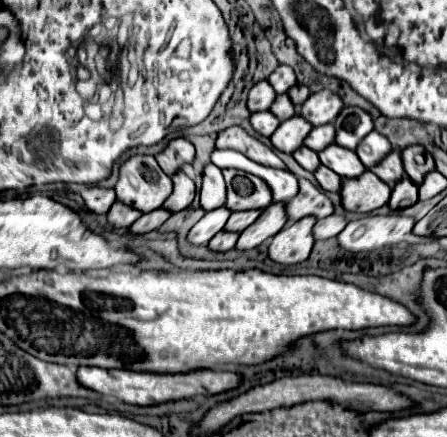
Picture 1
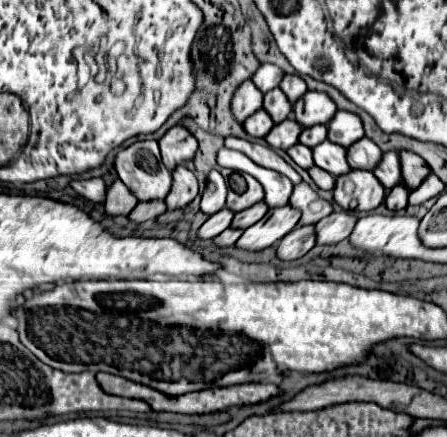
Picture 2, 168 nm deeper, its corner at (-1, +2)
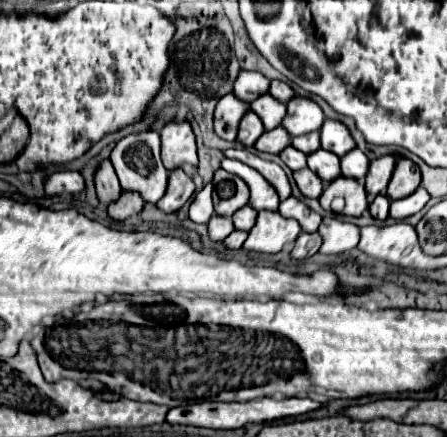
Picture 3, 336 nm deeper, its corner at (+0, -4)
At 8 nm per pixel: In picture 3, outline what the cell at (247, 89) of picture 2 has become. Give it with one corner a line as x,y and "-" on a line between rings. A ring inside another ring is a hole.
233,92
223,96
215,108
215,132
219,138
233,142
237,138
239,122
247,114
249,104
237,98

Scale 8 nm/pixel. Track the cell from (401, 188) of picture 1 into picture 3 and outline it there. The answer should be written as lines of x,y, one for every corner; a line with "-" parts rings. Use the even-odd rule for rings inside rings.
377,196
373,202
371,202
371,206
369,206
369,212
371,212
371,216
373,218
379,218
379,220
387,220
389,218
389,204
391,204
391,200
387,198
387,196

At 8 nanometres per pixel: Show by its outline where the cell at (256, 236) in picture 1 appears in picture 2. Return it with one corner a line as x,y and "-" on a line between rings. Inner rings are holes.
292,206
272,208
268,216
254,226
246,228
244,234
238,238
236,246
244,250
264,250
284,238
300,220
300,212

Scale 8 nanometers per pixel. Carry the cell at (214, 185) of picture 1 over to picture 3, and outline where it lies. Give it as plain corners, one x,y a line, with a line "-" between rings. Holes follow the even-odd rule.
207,184
201,192
195,194
195,200
191,202
189,208
189,218
193,222
201,222
207,224
209,218
213,216
213,184

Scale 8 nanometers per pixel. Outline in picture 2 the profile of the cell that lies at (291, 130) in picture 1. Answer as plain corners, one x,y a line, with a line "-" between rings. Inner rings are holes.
288,118
288,120
276,124
276,126
268,132
268,136
264,136
264,140
266,140
268,146
272,146
272,148
288,150
288,148
292,148
292,146
298,142
300,132
302,132
300,124
298,124
296,120
290,120
290,118

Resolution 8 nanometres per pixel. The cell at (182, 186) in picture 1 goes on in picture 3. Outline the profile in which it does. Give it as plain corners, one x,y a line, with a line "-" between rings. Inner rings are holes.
177,168
177,170
169,172
167,192
157,202
157,208
161,208
163,212
177,212
187,200
191,200
193,194
195,194
193,180
181,168

